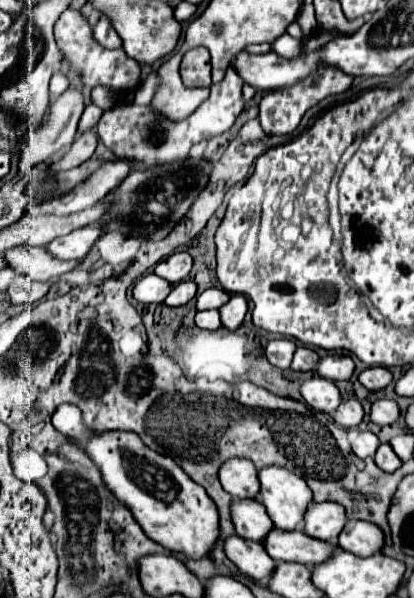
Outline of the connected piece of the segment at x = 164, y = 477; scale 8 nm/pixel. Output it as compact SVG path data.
M69 403L57 407L53 413L53 427L81 445L81 449L99 469L103 483L133 513L145 535L165 549L185 553L193 559L209 555L209 549L219 537L217 507L205 489L193 483L193 479L185 475L185 471L181 471L181 467L169 455L149 449L133 431L89 431L89 427L83 423L81 409Z

